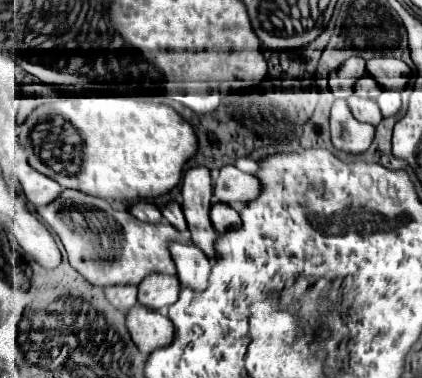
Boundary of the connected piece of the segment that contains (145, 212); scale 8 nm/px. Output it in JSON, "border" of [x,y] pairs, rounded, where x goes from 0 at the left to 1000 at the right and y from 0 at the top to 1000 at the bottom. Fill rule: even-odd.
{"border":[[[329,532],[320,542],[310,542],[310,569],[320,569],[329,585],[344,585],[344,590],[386,590],[386,569],[382,558],[363,542],[363,537],[348,537],[348,532]]]}

